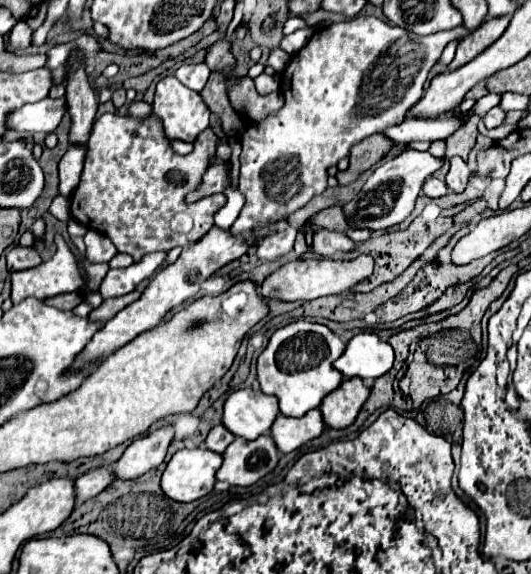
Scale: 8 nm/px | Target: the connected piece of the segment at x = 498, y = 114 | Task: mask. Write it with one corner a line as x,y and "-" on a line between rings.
493,107
485,117
483,117
483,123
487,129
493,129
493,127
499,127
505,119
505,111
499,109
499,107

